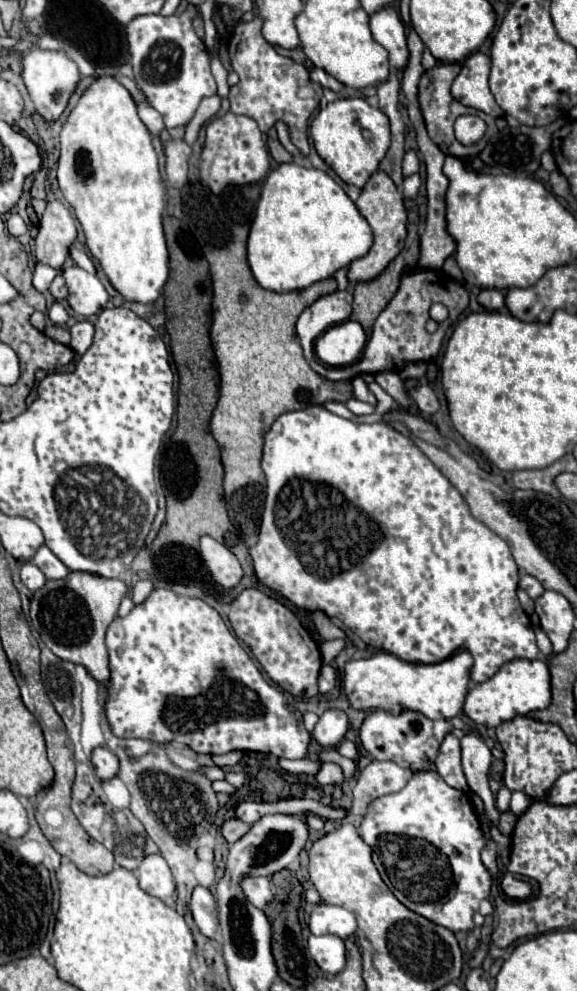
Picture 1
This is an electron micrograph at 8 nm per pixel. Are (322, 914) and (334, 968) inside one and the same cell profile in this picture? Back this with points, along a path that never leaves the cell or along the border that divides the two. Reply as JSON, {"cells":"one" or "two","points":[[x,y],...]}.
{"cells":"two","points":[[309,934],[318,936],[331,934],[346,940]]}

